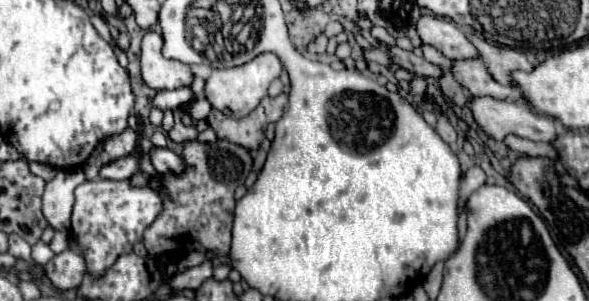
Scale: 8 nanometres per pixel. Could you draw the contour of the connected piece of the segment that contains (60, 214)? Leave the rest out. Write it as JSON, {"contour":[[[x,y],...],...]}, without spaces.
{"contour":[[[59,169],[57,175],[45,185],[43,215],[55,231],[71,227],[73,191],[83,181],[85,181],[83,169]]]}

